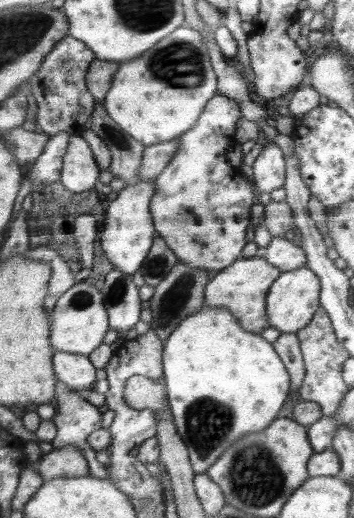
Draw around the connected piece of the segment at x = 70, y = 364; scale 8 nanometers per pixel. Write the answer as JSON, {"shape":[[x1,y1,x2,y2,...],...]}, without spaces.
{"shape":[[58,351,54,362,59,380,75,390,92,389,98,382,98,368,90,356]]}

